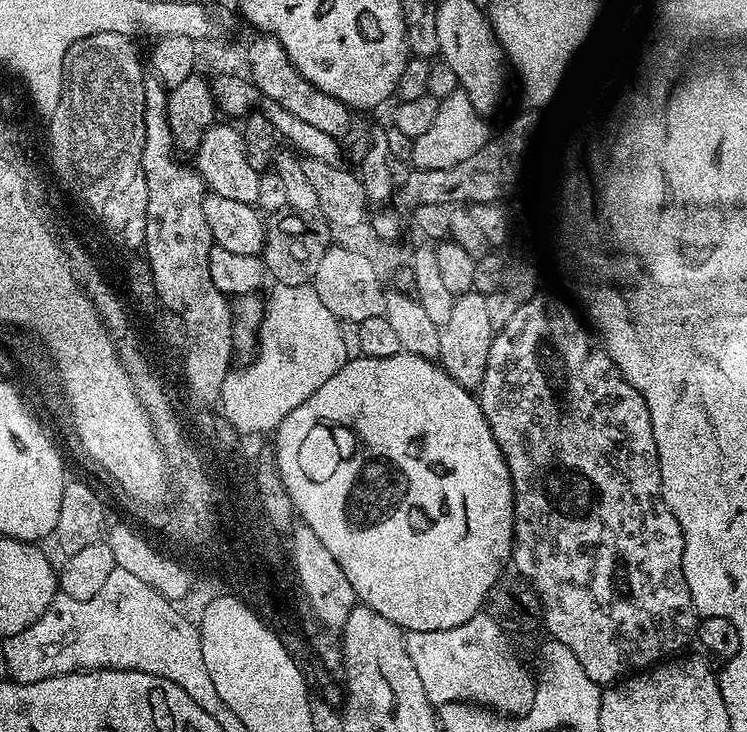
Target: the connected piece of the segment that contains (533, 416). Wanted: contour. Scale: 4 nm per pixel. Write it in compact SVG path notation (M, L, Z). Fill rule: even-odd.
M537 294L531 300L523 301L517 307L514 318L510 318L510 322L506 322L504 328L499 329L492 337L492 345L490 346L490 354L488 355L488 365L486 366L486 374L482 374L482 382L478 389L478 399L480 409L486 418L486 422L490 426L490 430L494 434L494 442L498 442L498 446L504 455L506 466L510 470L510 478L512 479L512 493L514 494L514 534L512 535L512 559L511 563L516 564L516 568L521 577L527 580L536 593L540 595L540 610L542 613L542 624L553 641L562 646L566 646L570 650L570 654L574 654L574 658L578 658L578 662L582 662L582 670L586 670L586 674L596 684L601 686L611 686L633 674L639 674L645 670L651 669L653 666L659 665L661 662L667 661L669 658L675 657L688 643L693 643L696 626L698 623L698 613L696 606L692 602L692 595L688 589L688 583L684 577L684 535L678 526L678 522L674 518L674 514L666 506L663 496L660 495L660 463L658 462L658 446L654 442L654 430L650 426L650 410L646 406L646 402L638 394L638 390L634 390L626 383L619 370L612 364L612 359L604 351L599 343L588 341L590 332L582 323L581 317L575 311L564 308L564 304L560 300L555 300L552 296L543 296Z

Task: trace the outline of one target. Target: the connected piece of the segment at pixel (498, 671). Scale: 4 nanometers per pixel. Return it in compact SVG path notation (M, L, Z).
M486 614L471 616L462 626L454 626L450 630L418 630L405 635L406 654L410 654L410 662L414 662L414 670L418 670L418 678L422 682L422 690L433 706L441 704L478 704L500 714L524 714L535 702L536 680L524 669L516 648L511 644L509 633L494 622Z

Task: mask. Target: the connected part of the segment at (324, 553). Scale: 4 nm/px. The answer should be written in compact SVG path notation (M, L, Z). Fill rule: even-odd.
M303 522L297 523L291 529L290 564L296 567L296 580L300 583L299 590L307 600L311 615L316 615L328 628L343 629L346 618L350 618L350 610L356 607L358 601L354 586L350 586L350 578L342 574L342 566L334 562L334 557L326 546L322 546L314 530L310 530Z

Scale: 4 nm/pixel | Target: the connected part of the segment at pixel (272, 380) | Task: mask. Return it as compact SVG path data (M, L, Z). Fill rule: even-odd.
M276 284L273 289L257 332L253 362L244 370L230 370L220 391L218 404L223 419L244 433L265 435L275 431L290 414L294 402L310 398L350 356L341 323L322 304L311 284Z

